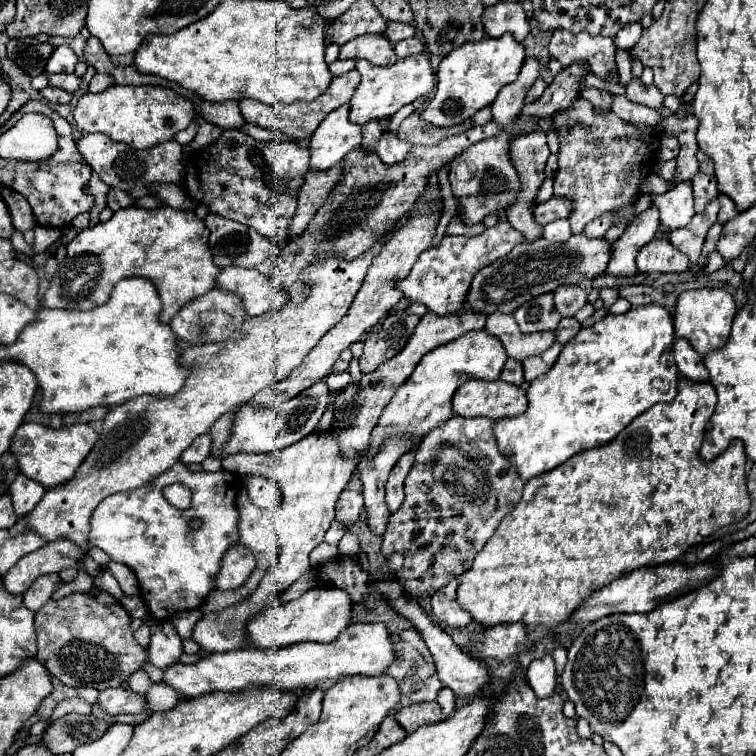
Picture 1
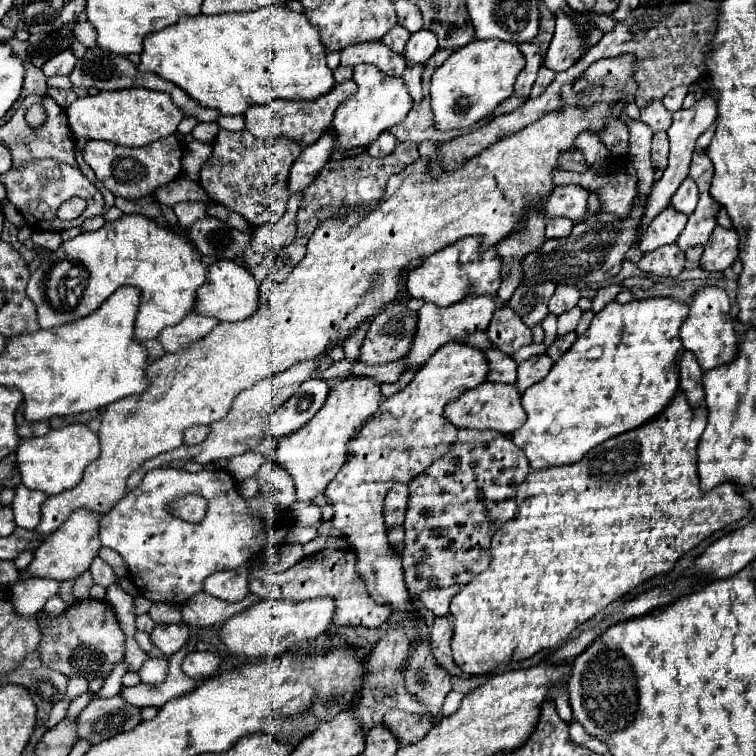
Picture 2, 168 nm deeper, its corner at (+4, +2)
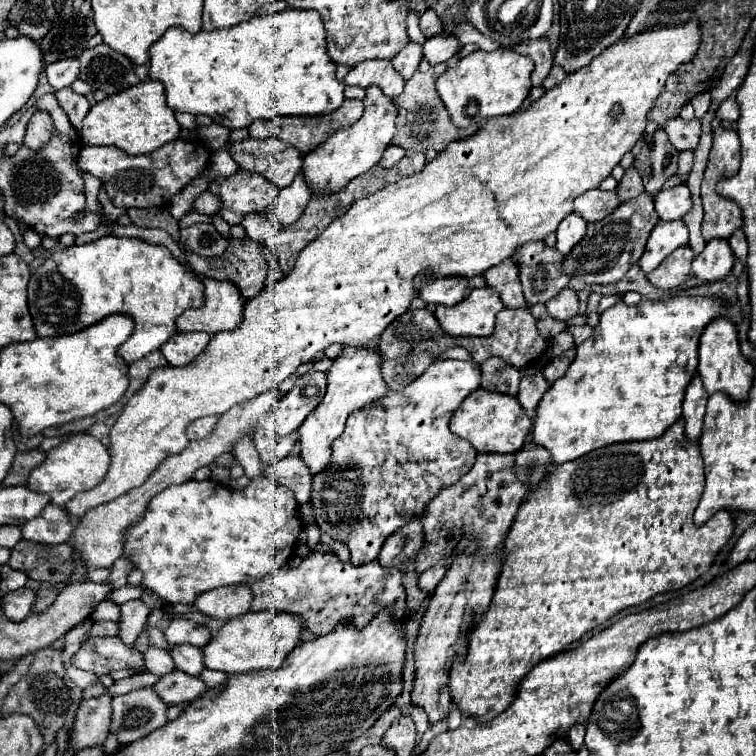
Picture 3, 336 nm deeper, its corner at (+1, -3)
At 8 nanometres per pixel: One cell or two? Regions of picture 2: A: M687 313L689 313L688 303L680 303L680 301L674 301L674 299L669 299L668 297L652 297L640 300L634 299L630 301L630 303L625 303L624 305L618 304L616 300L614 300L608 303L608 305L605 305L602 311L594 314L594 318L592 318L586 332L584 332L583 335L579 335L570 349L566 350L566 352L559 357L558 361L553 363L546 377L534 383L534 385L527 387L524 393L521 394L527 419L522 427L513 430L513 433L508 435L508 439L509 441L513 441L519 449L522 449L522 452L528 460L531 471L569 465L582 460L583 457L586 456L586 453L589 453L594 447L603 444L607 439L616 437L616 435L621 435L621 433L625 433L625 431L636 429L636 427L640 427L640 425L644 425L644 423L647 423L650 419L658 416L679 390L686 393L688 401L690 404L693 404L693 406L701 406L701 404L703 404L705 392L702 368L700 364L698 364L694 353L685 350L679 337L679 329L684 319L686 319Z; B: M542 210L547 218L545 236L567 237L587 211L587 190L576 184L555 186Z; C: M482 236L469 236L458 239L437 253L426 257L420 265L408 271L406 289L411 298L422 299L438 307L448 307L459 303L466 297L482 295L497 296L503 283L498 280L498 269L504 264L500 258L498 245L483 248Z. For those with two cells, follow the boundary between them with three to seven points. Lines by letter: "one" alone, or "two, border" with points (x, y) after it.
A: two, border (685, 350), (679, 356), (677, 362), (679, 389)
B: two, border (547, 218), (563, 216), (569, 218), (574, 223)
C: one

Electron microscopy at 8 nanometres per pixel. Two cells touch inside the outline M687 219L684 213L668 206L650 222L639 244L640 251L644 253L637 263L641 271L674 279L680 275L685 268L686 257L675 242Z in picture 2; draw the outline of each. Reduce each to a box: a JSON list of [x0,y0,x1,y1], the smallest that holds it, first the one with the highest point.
[[639,206,688,253],[637,243,686,279]]

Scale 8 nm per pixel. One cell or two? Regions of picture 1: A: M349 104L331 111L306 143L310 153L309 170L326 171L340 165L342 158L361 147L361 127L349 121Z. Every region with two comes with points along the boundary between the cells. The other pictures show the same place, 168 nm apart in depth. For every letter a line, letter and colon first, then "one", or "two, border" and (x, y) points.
A: one

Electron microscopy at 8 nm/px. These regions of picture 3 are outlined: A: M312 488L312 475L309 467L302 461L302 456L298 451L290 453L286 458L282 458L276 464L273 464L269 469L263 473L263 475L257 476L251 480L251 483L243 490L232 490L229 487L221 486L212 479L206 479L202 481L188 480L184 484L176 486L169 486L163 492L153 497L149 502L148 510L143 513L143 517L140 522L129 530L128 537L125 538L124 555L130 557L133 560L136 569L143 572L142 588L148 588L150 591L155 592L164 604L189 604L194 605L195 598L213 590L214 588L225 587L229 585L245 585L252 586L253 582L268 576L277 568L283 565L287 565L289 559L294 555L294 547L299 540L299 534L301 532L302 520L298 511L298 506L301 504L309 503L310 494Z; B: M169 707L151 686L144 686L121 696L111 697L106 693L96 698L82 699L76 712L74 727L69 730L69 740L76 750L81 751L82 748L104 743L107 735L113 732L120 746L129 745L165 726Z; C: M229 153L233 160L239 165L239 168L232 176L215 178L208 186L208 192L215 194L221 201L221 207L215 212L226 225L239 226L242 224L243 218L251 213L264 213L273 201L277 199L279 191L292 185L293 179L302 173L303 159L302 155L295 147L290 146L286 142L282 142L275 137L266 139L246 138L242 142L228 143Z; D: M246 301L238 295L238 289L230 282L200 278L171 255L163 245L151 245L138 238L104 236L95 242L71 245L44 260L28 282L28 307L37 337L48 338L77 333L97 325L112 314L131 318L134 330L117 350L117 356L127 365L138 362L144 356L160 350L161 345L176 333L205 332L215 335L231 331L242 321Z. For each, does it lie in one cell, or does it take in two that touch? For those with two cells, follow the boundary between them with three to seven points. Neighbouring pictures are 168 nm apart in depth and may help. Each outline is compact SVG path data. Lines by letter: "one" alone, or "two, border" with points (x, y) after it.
A: two, border (264, 474), (287, 487), (292, 492), (298, 505)
B: two, border (112, 697), (111, 714), (110, 731)
C: two, border (240, 169), (257, 171), (279, 190)
D: two, border (202, 278), (203, 301), (198, 307), (188, 308), (175, 321), (176, 332)

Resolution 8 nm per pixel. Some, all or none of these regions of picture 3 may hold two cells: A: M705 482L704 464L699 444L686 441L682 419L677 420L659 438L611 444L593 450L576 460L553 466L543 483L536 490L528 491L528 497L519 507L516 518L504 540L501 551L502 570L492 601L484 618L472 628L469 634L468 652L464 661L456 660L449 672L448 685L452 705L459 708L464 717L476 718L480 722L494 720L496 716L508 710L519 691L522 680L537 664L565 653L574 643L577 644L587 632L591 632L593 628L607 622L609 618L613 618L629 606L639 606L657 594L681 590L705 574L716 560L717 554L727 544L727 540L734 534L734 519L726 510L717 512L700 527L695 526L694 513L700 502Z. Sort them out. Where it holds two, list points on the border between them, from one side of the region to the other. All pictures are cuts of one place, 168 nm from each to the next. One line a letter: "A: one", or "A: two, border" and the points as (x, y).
A: one

